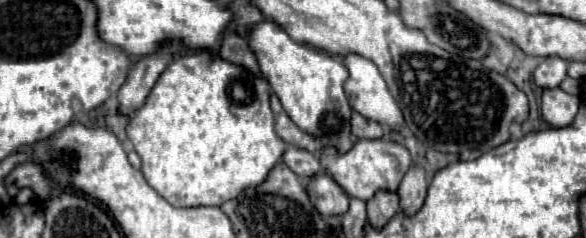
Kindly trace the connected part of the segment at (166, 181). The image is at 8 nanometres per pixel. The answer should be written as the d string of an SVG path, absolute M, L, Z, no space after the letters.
M195 52L195 54L185 54L177 60L173 60L165 72L159 76L155 88L151 90L147 102L143 104L143 108L139 108L133 116L131 122L127 126L127 136L135 146L135 152L141 156L143 160L143 174L145 180L151 184L151 188L155 188L171 206L175 208L193 208L193 206L221 206L227 200L233 200L235 196L239 196L245 188L255 188L259 184L263 184L263 180L267 180L271 168L275 168L275 164L281 160L283 152L287 150L287 144L283 144L283 140L277 136L275 126L273 126L273 112L269 106L269 84L263 78L253 76L251 72L247 72L245 68L239 68L237 64L231 64L223 58L213 58L209 52Z

